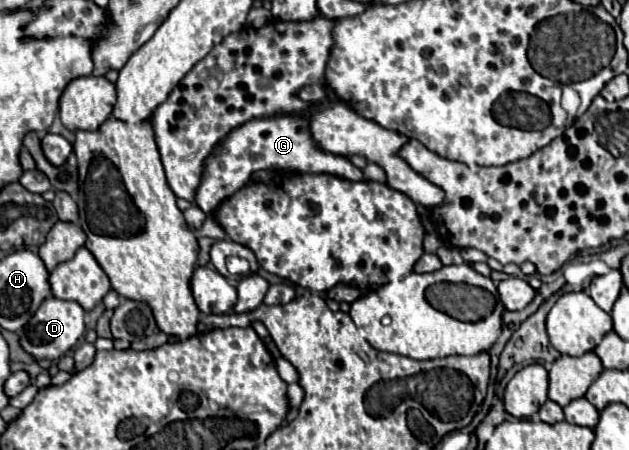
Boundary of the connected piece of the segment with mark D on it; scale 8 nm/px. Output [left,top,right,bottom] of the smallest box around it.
[19,297,85,361]

